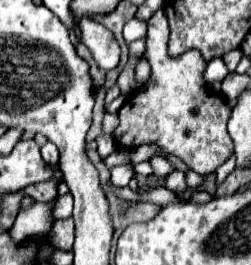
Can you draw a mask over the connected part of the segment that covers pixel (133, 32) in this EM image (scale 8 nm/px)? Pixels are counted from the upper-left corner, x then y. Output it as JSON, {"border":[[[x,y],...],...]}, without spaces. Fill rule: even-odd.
{"border":[[[130,19],[126,25],[124,25],[124,39],[126,39],[126,43],[130,45],[132,41],[136,41],[136,39],[140,39],[140,37],[144,37],[146,35],[146,23],[144,21],[134,21],[134,19]]]}

